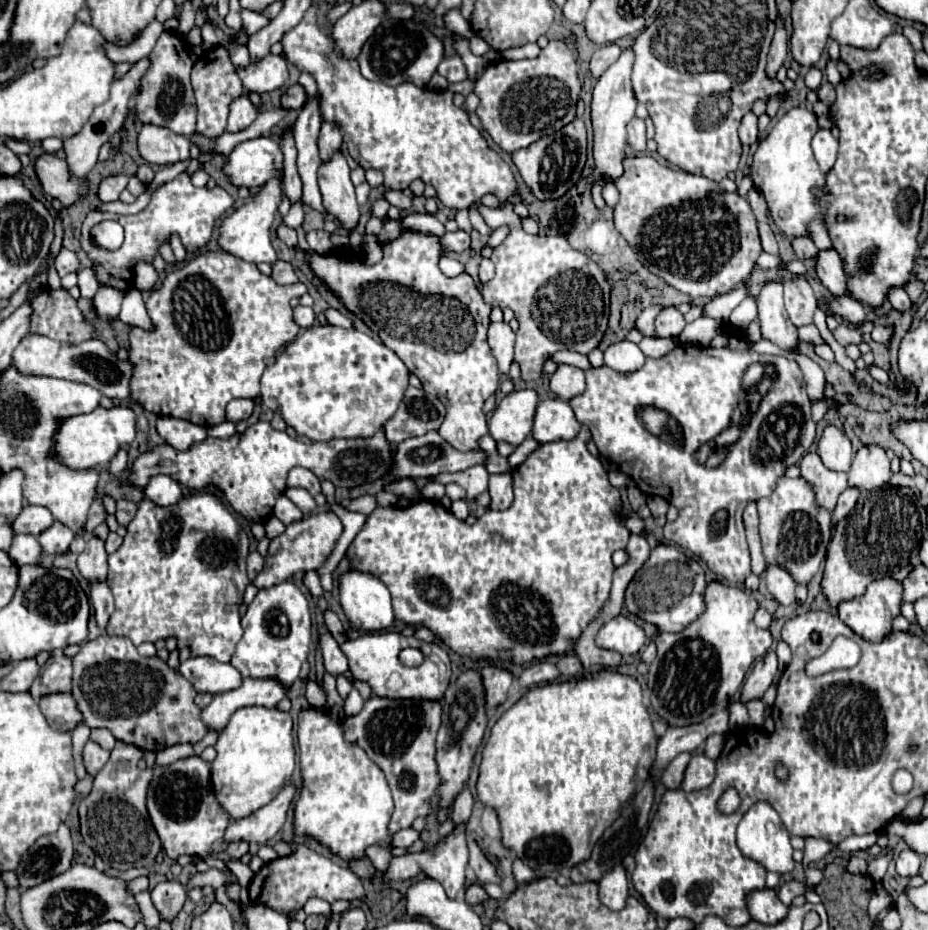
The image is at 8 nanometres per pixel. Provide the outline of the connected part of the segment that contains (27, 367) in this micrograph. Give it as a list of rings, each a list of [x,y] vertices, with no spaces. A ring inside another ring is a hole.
[[[27,334],[13,354],[15,366],[23,370],[23,374],[47,374],[55,378],[75,378],[77,382],[87,382],[89,386],[95,386],[101,394],[107,394],[109,398],[125,400],[131,396],[131,376],[133,376],[133,364],[129,360],[119,360],[115,352],[109,350],[109,346],[101,340],[87,340],[79,344],[63,344],[51,338],[33,336]]]

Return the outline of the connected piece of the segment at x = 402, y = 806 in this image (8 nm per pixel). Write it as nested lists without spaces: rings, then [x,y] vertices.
[[[371,696],[365,700],[363,710],[343,720],[345,740],[361,746],[367,756],[383,770],[393,794],[395,810],[389,822],[389,834],[409,828],[415,818],[435,812],[433,796],[441,786],[441,776],[435,762],[435,736],[441,726],[441,702],[439,700],[391,700]]]

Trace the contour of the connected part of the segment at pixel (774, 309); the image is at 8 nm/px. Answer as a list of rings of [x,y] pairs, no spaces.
[[[777,280],[767,282],[759,292],[757,308],[759,308],[759,324],[763,338],[771,340],[779,348],[795,348],[799,338],[797,338],[797,328],[787,318],[783,306],[783,282]]]

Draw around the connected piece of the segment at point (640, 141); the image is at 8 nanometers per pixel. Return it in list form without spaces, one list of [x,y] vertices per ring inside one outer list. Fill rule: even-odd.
[[[633,116],[631,122],[627,124],[627,142],[629,142],[635,150],[645,152],[647,138],[645,138],[645,120],[643,120],[643,118]]]

